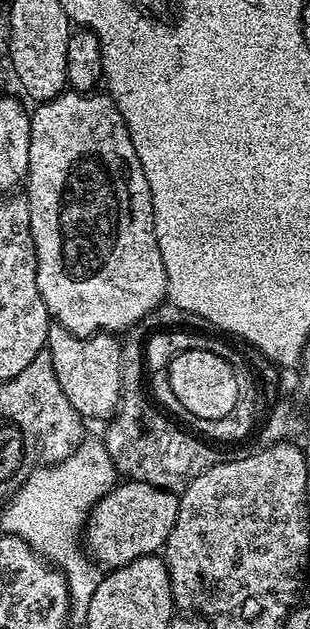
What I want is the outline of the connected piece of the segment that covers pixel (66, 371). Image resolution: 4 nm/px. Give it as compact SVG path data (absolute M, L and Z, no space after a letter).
M52 325L48 328L46 350L52 358L58 385L62 385L62 393L66 393L70 405L74 405L77 413L88 421L111 420L122 406L122 392L126 387L120 368L122 347L117 336L112 333L75 335L70 333L70 329Z

